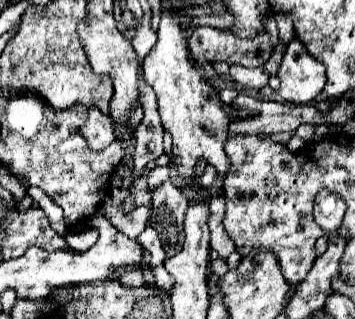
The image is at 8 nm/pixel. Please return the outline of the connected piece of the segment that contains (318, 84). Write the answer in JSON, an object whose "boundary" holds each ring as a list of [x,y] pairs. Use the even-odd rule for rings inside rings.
{"boundary":[[[298,38],[290,40],[278,76],[282,80],[278,94],[284,102],[292,104],[314,102],[326,84],[324,66],[306,52]]]}

